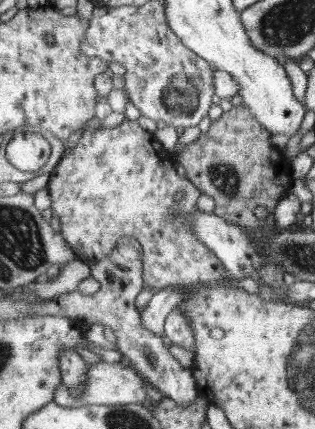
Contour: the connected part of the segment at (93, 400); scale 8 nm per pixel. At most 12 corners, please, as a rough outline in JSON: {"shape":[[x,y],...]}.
{"shape":[[119,362],[89,364],[81,396],[65,384],[57,404],[124,405],[147,402],[137,369]]}

